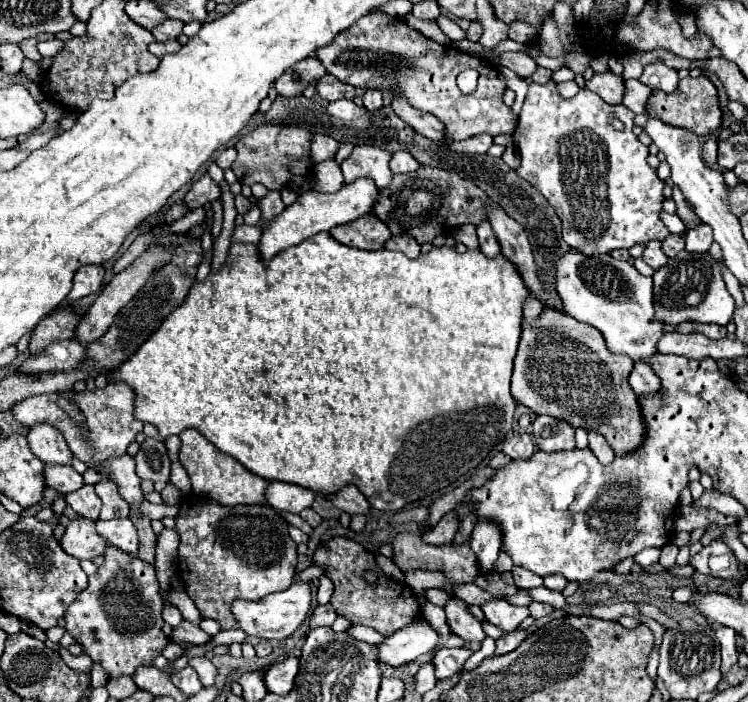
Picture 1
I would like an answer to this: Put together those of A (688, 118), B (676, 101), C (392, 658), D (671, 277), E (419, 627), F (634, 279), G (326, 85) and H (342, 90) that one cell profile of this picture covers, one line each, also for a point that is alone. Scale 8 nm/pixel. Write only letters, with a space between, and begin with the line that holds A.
A B
C E
D
F
G H

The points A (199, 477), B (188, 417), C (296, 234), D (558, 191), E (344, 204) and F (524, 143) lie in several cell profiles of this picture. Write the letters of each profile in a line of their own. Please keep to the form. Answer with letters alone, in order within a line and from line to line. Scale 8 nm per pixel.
A
B
C E
D F

